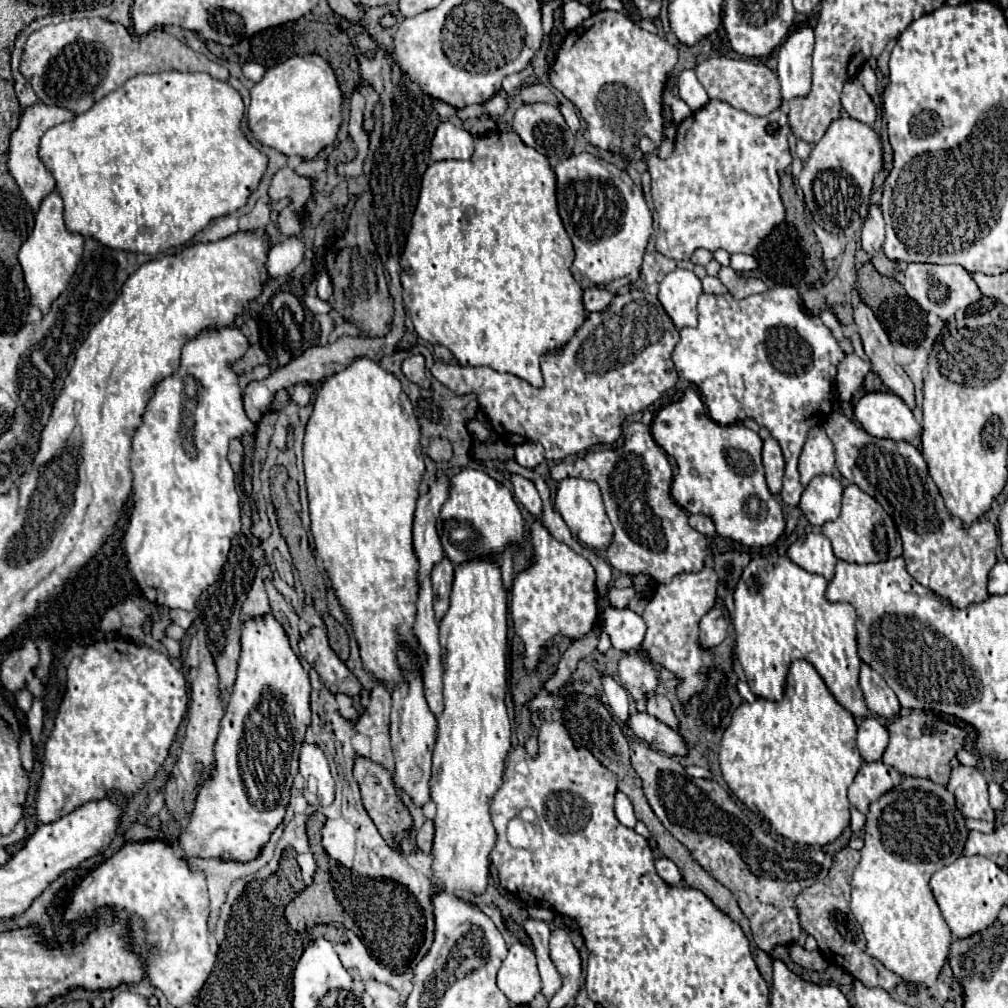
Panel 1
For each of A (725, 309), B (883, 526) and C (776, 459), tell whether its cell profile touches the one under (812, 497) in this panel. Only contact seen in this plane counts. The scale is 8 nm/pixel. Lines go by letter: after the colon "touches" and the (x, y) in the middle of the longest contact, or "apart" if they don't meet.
A: touches (800, 497)
B: touches (840, 508)
C: apart

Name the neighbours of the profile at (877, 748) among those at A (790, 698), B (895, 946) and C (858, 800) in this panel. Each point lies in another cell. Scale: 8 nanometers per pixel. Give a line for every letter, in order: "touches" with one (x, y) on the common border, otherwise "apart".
A: touches (856, 742)
B: apart
C: touches (872, 761)

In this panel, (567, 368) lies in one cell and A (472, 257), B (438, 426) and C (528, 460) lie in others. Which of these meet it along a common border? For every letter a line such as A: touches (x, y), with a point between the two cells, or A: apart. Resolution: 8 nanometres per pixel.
A: touches (518, 376)
B: touches (467, 392)
C: touches (534, 441)

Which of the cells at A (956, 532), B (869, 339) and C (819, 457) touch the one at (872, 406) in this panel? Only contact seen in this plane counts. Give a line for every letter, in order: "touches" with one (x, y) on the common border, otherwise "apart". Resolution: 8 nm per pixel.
A: touches (878, 436)
B: touches (900, 399)
C: apart

